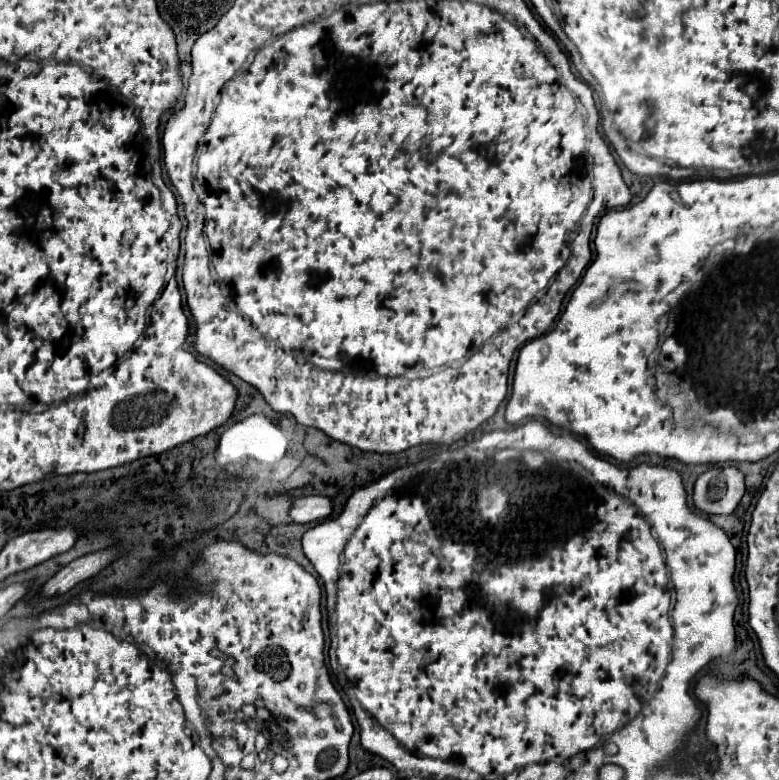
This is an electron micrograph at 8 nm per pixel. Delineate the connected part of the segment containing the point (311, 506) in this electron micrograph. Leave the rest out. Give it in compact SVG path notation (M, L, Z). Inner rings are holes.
M304 496L294 500L290 508L290 518L292 522L298 524L308 524L316 520L328 518L332 512L332 500L326 496Z

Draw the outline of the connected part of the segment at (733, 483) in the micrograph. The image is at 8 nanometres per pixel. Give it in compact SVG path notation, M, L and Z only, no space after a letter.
M708 468L694 484L694 504L706 514L730 514L744 490L744 474L738 468Z

